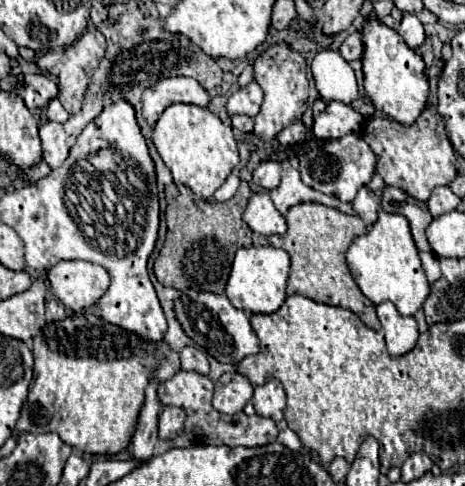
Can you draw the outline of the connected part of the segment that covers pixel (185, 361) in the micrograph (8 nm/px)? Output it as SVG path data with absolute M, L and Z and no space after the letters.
M183 347L179 357L181 357L181 369L197 371L201 375L209 373L209 361L207 361L207 355L205 355L203 349L199 349L199 347Z

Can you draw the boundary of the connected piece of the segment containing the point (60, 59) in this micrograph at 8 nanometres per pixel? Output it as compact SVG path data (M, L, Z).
M95 29L95 31L87 31L71 47L63 49L63 51L49 51L49 53L45 53L45 55L41 55L37 59L37 67L43 73L49 73L49 75L53 75L57 79L57 85L59 85L57 99L63 103L67 113L79 113L81 111L83 95L85 95L87 85L89 85L91 73L95 71L95 67L103 59L103 53L105 53L105 37L103 37L101 31Z

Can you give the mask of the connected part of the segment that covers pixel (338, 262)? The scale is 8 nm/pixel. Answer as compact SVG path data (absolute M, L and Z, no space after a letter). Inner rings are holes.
M299 203L287 211L285 221L287 221L287 233L271 235L267 237L267 243L271 247L279 247L287 251L291 257L287 295L303 295L317 303L349 309L367 327L379 331L381 325L375 315L375 305L361 293L361 289L355 285L345 265L345 251L351 245L353 237L363 235L367 231L361 217L345 215L339 209L321 205L321 203Z

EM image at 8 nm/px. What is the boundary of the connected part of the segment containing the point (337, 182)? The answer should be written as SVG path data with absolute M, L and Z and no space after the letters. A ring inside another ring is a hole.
M349 133L341 139L333 139L327 141L311 151L307 151L301 159L299 159L299 173L301 173L301 181L315 189L321 191L325 195L333 195L339 201L347 201L351 203L359 191L359 187L367 185L373 177L375 171L375 155L369 149L369 145L361 139L361 135L357 133Z

